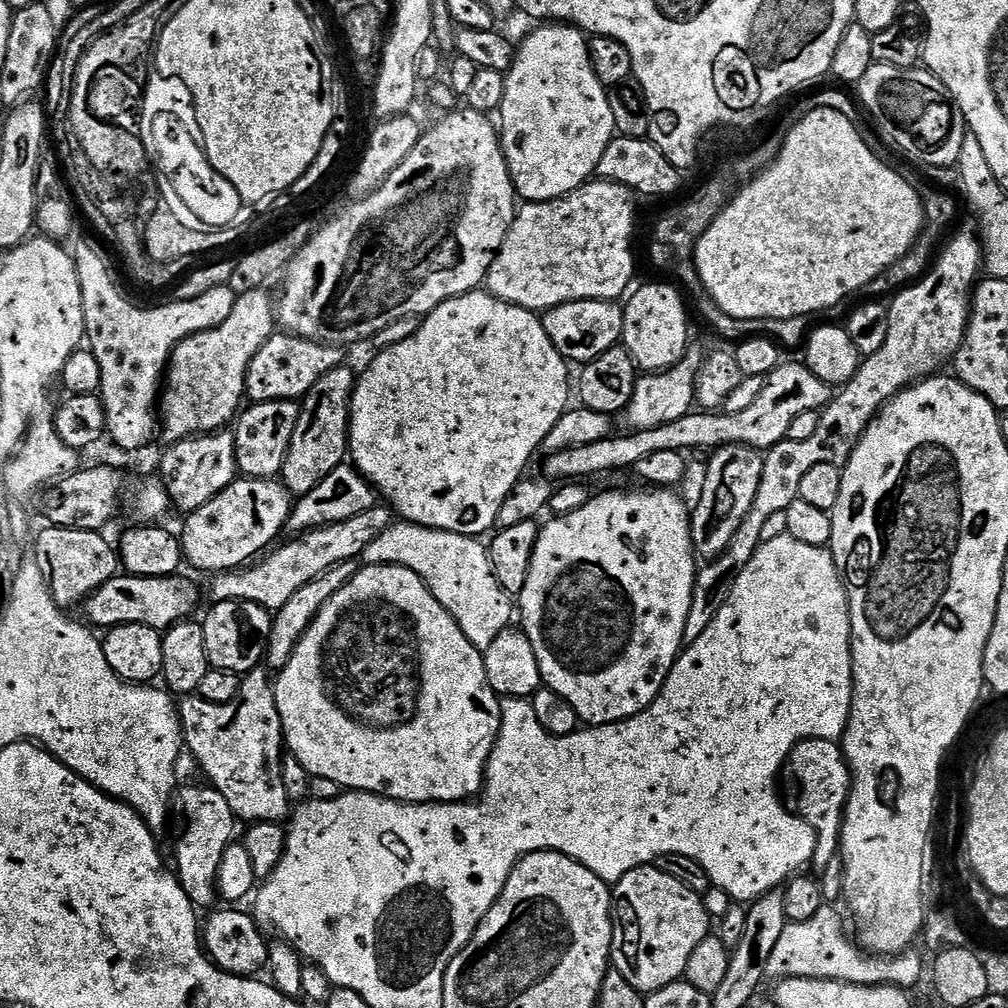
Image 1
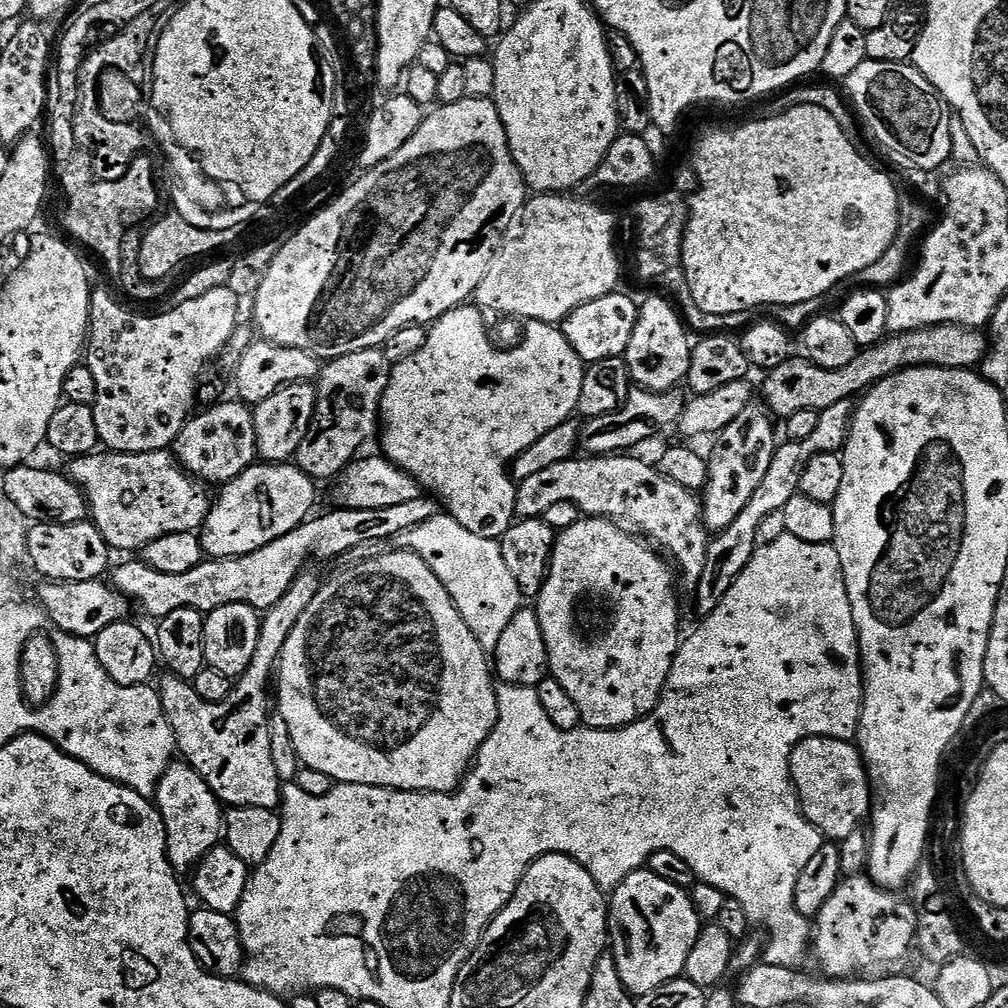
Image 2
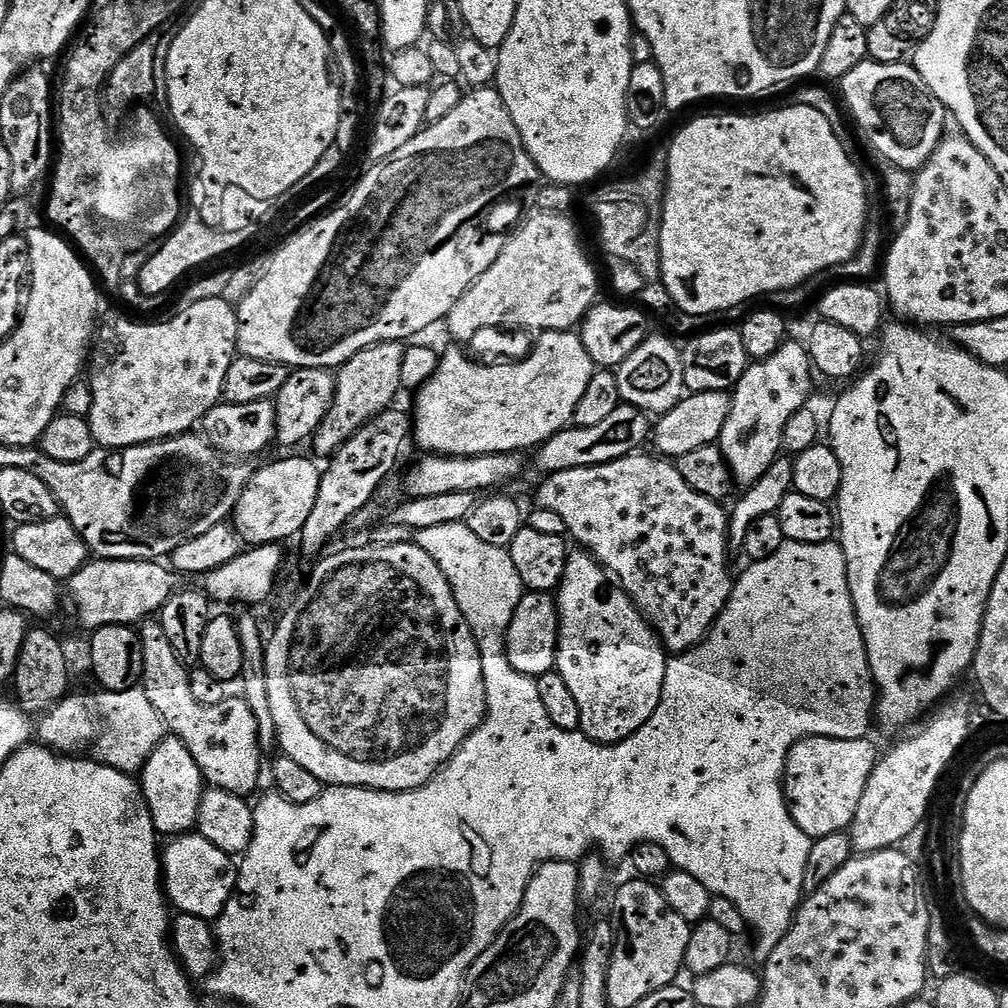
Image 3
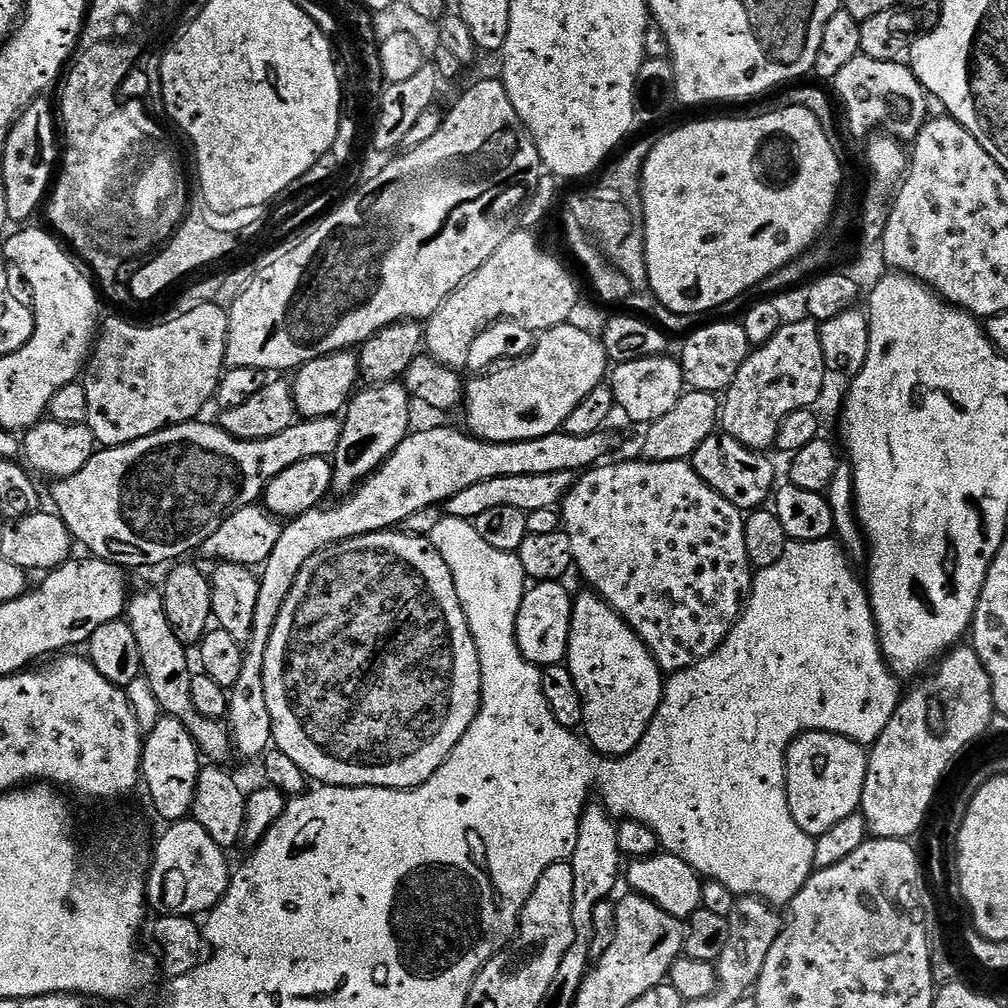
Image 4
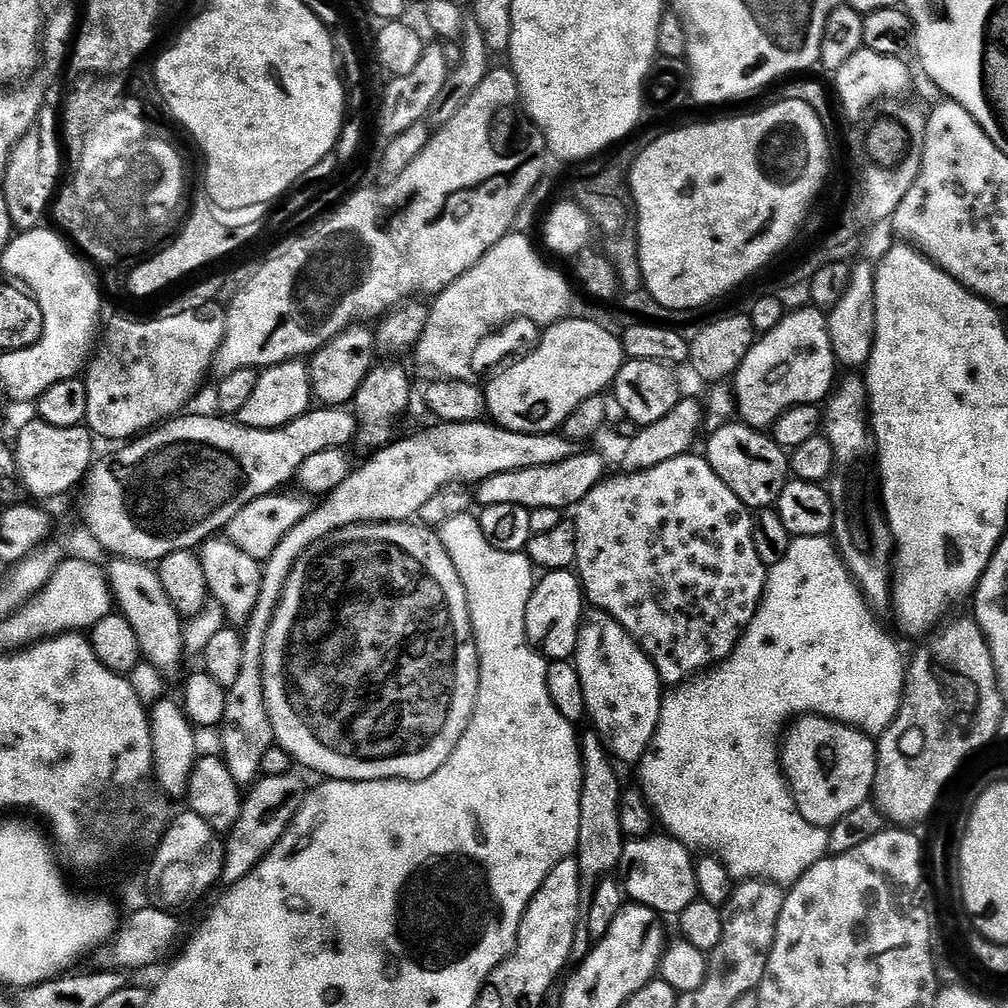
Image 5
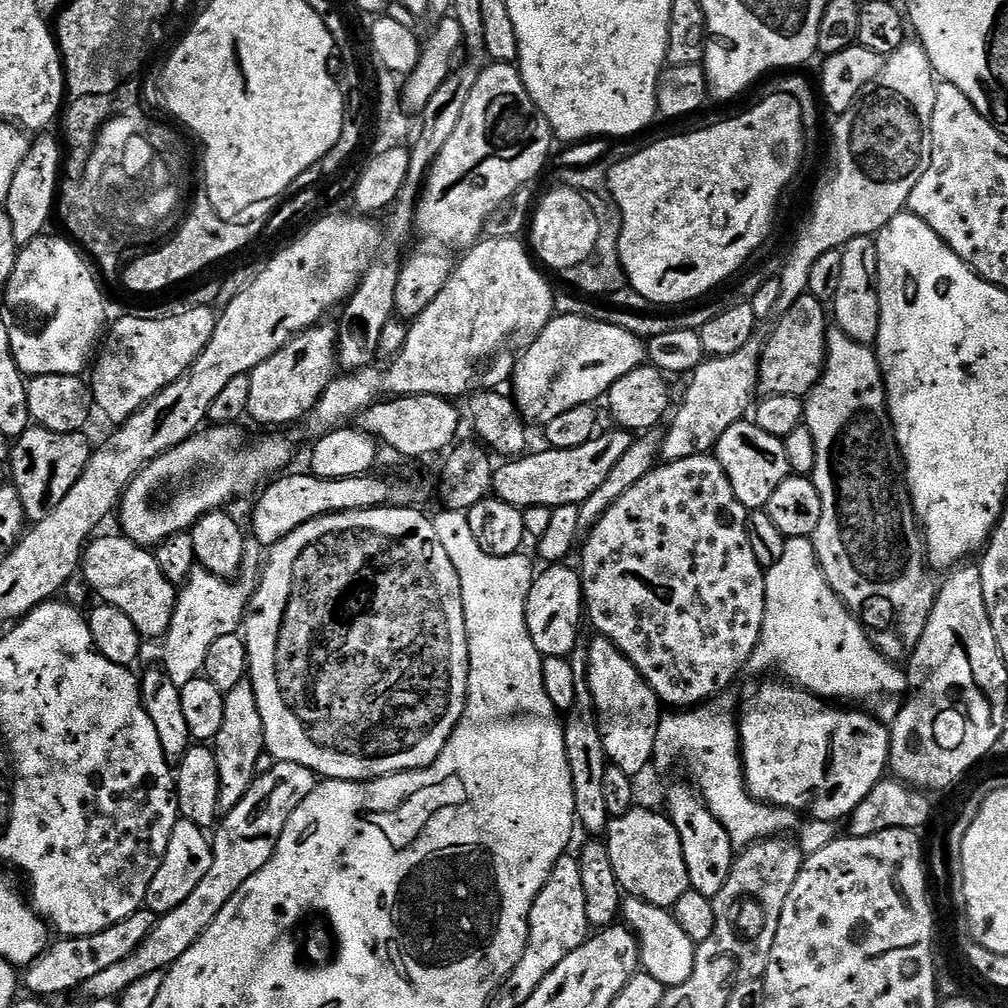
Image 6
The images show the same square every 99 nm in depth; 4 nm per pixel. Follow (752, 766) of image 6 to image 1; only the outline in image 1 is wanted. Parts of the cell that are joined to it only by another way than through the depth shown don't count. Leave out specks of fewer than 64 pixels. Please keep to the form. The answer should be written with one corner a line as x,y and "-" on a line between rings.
803,740
788,755
782,769
782,780
788,783
786,800
801,820
815,830
819,843
828,852
835,853
840,843
840,828
844,825
844,808
848,805
848,793
852,786
852,774
848,770
848,761
844,758
843,747
835,740

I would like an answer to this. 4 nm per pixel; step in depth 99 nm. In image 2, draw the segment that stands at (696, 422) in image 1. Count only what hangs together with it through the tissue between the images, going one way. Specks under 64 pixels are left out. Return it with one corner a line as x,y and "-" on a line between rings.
935,324
932,328
919,328
913,332
897,332
891,338
885,338
873,348
857,351
854,362
842,366
838,370
826,370
822,366
812,363
807,358
793,358
782,362
774,371
767,373
764,379
764,400
767,411
776,418
787,418
798,414
798,410
814,410
824,412
837,402
852,400
869,391
879,380
890,378
907,368
967,368
975,369
983,365
984,356
988,352
988,337
983,331
964,328
961,324

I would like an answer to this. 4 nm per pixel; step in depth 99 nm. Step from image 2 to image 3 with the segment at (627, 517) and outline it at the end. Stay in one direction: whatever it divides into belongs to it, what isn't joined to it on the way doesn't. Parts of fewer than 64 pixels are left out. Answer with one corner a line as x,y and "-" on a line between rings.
633,454
609,464
545,475
536,492
536,504
560,516
561,522
568,527
567,535
573,541
576,539
581,549
594,554
596,560
632,597
648,623
656,629
665,649
669,653
679,654
707,640
708,631
716,625
716,620
732,596
734,572
728,569
729,513
721,501
711,500
706,498
706,494
693,490
682,474
678,474
671,459
640,455

